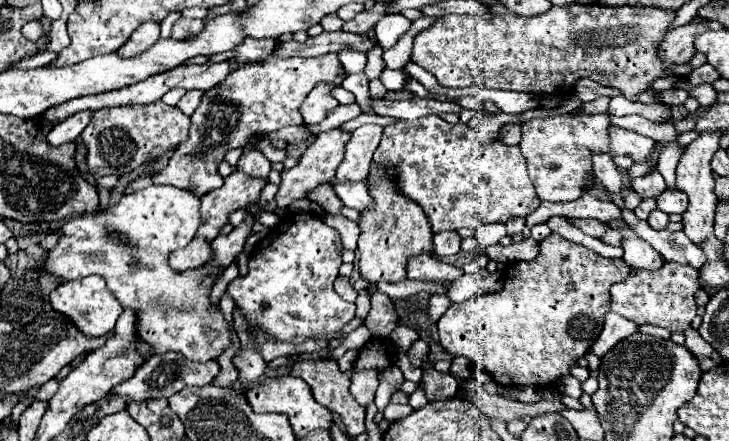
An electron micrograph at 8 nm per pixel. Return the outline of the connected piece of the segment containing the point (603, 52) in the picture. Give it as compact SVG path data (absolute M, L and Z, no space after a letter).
M572 4L568 8L552 6L548 12L538 16L522 17L514 14L492 14L492 16L442 16L430 28L414 36L412 60L426 68L438 78L442 86L464 88L464 86L516 86L496 90L520 90L534 96L568 96L574 82L580 78L592 78L602 86L620 88L628 100L636 100L642 90L650 88L650 82L658 76L686 76L692 68L684 64L680 68L666 70L658 58L654 44L662 38L668 24L674 20L674 12L660 8L608 8L600 4Z

